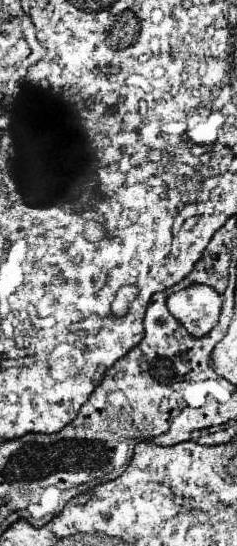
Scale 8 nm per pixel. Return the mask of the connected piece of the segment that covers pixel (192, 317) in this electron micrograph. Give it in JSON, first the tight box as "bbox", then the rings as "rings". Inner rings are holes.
{"bbox":[167,286,221,336],"rings":[[[191,286],[175,292],[167,300],[169,312],[189,330],[193,336],[205,336],[221,312],[221,296],[209,286]]]}

